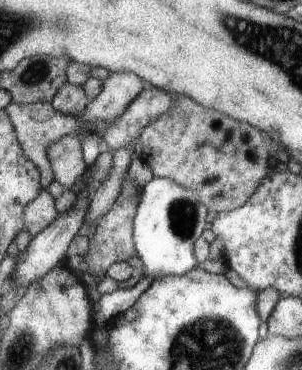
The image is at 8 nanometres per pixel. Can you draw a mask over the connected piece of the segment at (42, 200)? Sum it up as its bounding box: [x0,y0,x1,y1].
[24,190,60,236]

